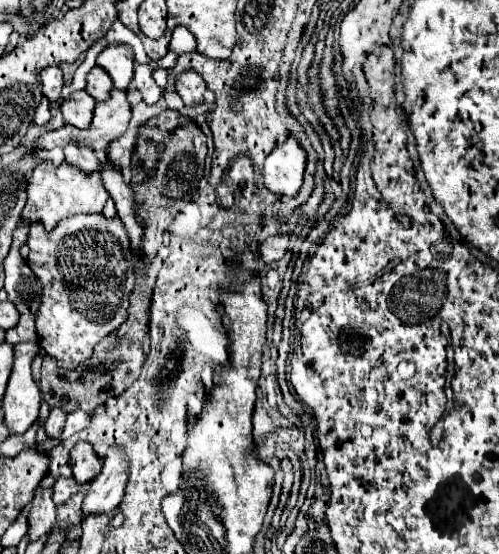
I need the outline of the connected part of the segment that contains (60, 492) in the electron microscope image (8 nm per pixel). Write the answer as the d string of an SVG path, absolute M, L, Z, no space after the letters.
M58 478L56 484L54 484L54 496L52 496L52 498L54 498L54 504L60 506L60 504L68 502L68 500L70 500L74 494L78 494L82 488L84 488L84 486L76 484L74 478Z

